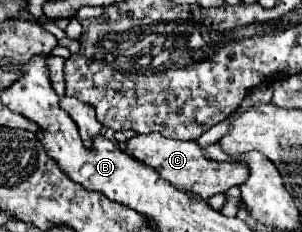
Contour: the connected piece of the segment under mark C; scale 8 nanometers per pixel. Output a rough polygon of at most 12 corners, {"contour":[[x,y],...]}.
{"contour":[[135,134],[127,154],[203,200],[241,186],[245,162],[215,162],[195,140]]}

